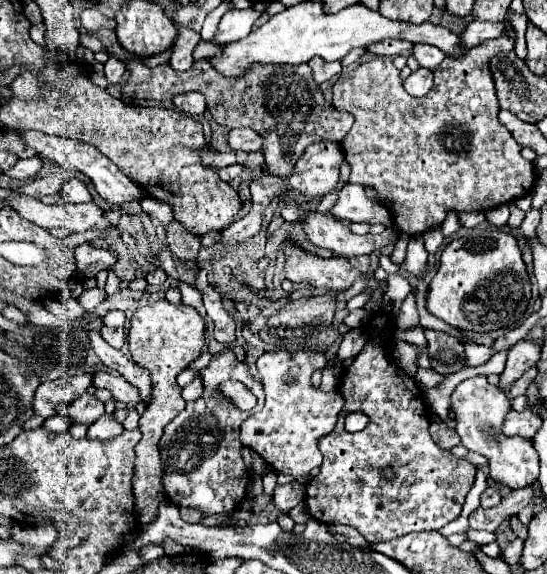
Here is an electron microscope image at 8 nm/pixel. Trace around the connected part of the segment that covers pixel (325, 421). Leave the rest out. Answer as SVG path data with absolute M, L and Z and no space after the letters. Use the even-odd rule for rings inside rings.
M322 350L264 352L256 362L266 390L266 404L258 414L246 418L240 430L240 440L246 448L258 452L278 474L298 478L322 464L318 440L334 430L344 406L344 398L340 394L328 394L312 388L310 384L312 372L324 370L326 362L328 358Z

